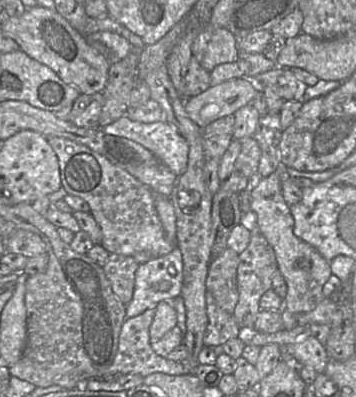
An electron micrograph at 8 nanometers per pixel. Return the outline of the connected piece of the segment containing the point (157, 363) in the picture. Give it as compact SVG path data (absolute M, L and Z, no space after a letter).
M150 308L145 310L142 314L126 319L122 325L117 353L113 360L111 366L107 369L106 373L101 377L94 377L94 378L101 378L102 380L113 381L117 379L119 376L123 376L126 374L139 374L143 377L146 377L153 373L164 373L168 375L186 375L190 374L190 365L187 361L176 362L167 359L166 357L158 356L151 347L149 329L152 324L153 318L155 315L155 308Z

